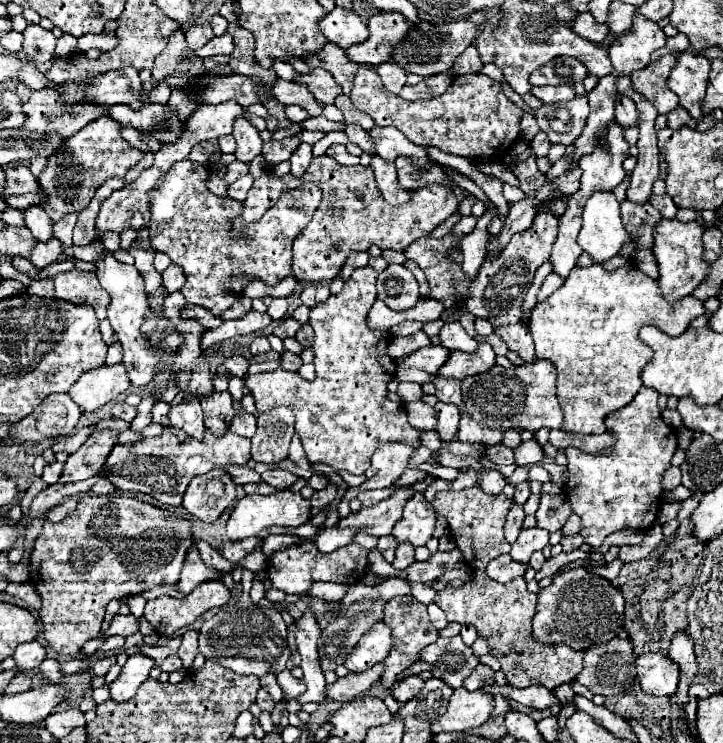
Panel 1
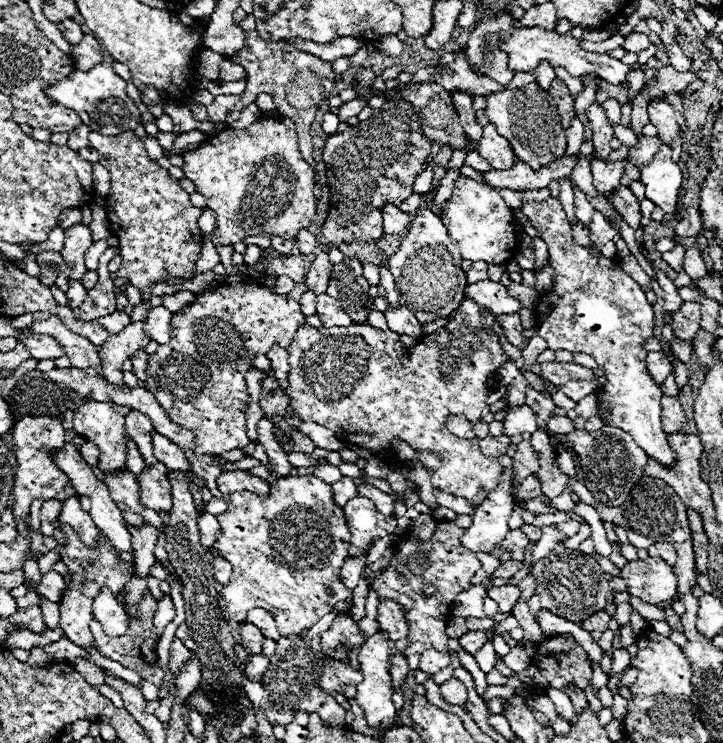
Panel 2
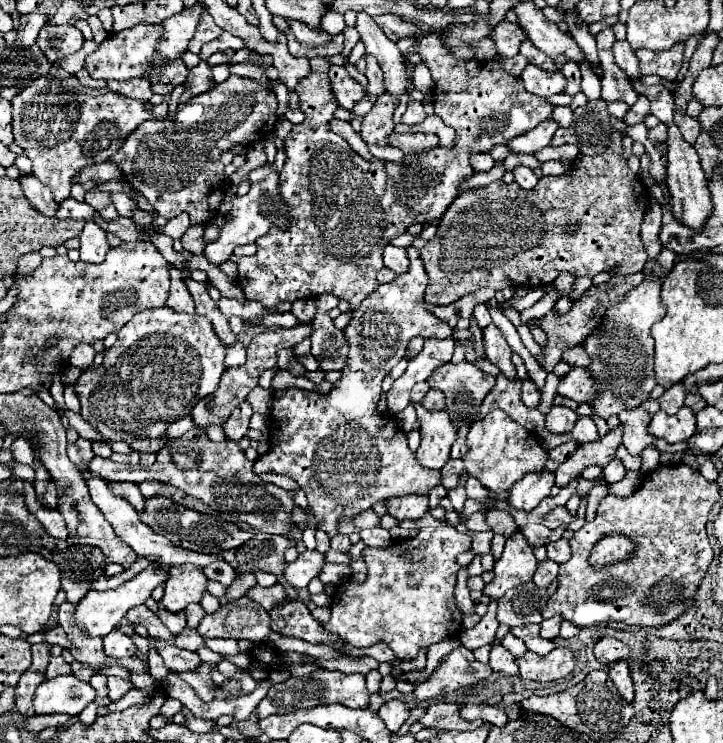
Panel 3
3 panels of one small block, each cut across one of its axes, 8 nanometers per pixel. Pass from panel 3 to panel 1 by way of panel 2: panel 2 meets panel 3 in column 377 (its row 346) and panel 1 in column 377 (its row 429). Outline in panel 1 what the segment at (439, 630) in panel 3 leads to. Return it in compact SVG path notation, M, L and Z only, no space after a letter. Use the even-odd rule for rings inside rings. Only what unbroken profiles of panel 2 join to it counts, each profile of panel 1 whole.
M376 622L372 630L364 632L358 646L348 654L344 666L350 672L364 672L376 662L382 662L392 650L392 634L386 622Z

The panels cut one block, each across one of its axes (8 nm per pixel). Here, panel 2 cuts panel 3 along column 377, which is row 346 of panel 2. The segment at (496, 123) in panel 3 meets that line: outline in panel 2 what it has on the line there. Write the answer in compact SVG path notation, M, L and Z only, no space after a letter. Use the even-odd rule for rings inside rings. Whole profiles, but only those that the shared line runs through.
M258 282L220 284L212 290L196 292L194 300L174 314L172 340L164 346L158 346L156 354L152 354L148 362L152 362L152 374L166 374L166 406L172 406L174 422L194 432L194 452L222 456L224 452L250 444L244 418L244 406L250 402L244 380L244 374L250 368L250 358L266 356L274 344L288 348L300 324L304 324L300 304L296 300L274 296L266 286Z

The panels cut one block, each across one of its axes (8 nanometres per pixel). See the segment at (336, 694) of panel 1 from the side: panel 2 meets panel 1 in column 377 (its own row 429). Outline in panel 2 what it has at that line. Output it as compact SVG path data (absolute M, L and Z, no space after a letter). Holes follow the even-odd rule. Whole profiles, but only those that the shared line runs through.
M662 396L662 428L668 434L680 432L682 426L686 422L686 414L678 402L678 398L670 398L670 396Z

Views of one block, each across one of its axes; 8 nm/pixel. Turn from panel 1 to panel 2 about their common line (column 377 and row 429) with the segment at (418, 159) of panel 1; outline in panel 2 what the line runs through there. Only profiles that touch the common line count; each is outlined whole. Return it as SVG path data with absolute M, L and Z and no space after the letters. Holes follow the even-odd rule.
M130 410L126 416L124 416L124 420L126 420L126 432L128 432L128 436L132 436L132 440L138 444L138 448L140 448L140 454L144 456L144 462L146 464L156 464L156 458L152 456L152 438L150 438L150 430L154 430L154 426L152 426L152 420L146 416L146 414L142 414L140 410Z

